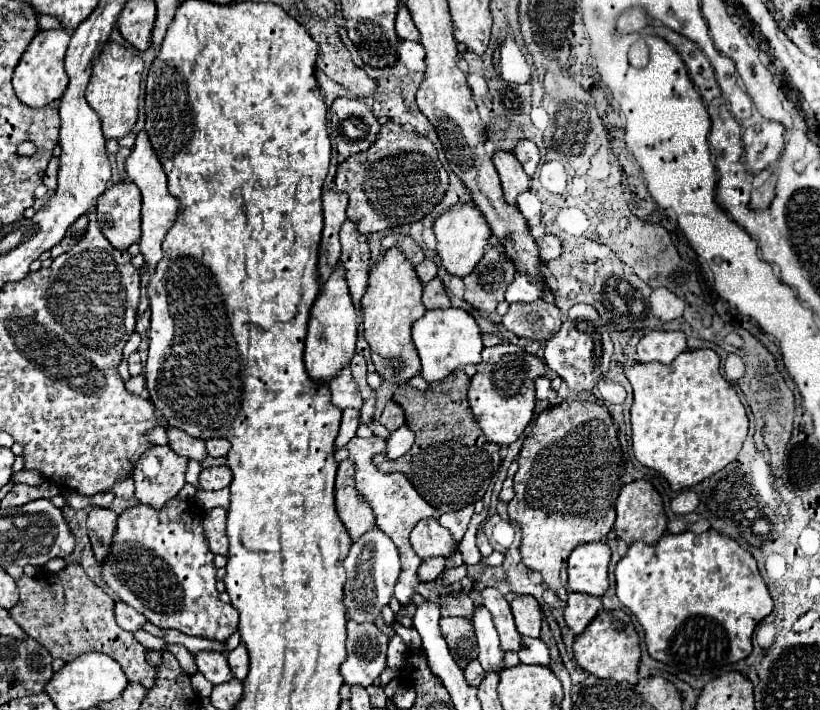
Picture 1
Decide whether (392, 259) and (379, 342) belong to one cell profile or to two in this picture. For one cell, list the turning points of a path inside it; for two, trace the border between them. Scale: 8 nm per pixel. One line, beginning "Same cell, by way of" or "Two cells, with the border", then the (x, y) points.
Same cell, by way of (391, 307)

